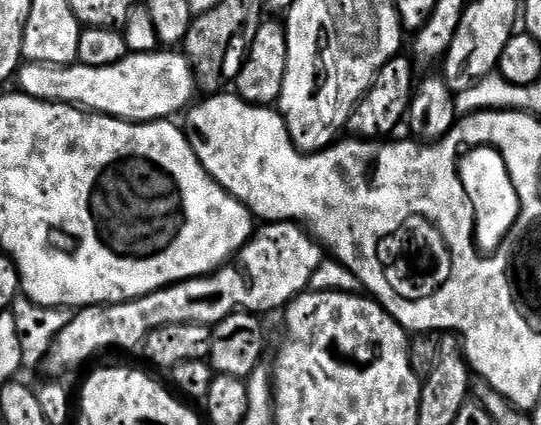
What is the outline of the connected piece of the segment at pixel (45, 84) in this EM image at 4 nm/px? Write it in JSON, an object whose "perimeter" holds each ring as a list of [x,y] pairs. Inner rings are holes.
{"perimeter":[[[179,51],[132,53],[109,67],[88,65],[37,65],[27,63],[17,74],[18,88],[25,95],[42,101],[74,105],[84,111],[119,117],[123,121],[162,121],[182,114],[197,93],[191,62]]]}

